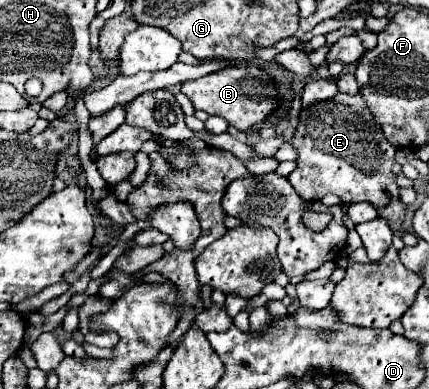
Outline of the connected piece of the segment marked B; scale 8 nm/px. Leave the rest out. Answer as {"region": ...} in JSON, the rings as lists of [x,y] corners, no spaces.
{"region":[[[229,66],[203,78],[187,80],[181,86],[181,92],[193,102],[195,110],[203,110],[209,116],[221,116],[229,122],[229,126],[235,126],[241,132],[247,132],[255,124],[265,122],[279,104],[279,90],[257,66]]]}

